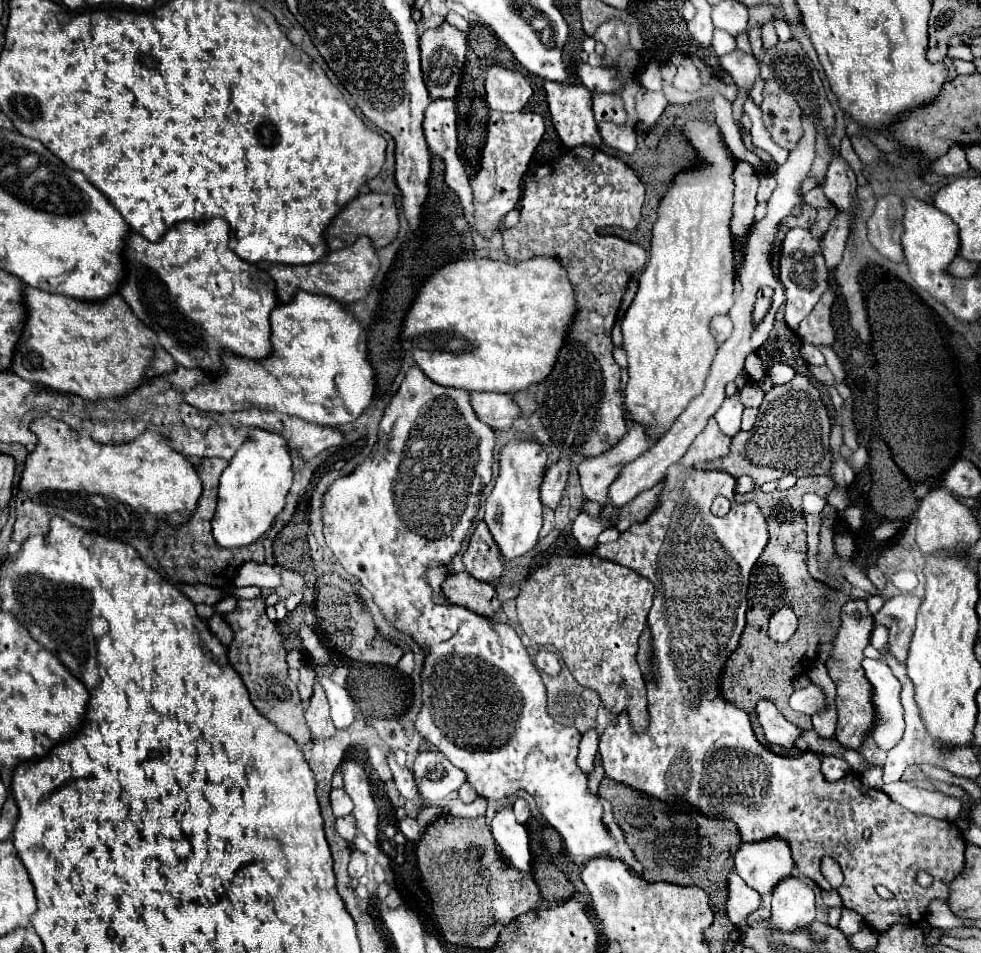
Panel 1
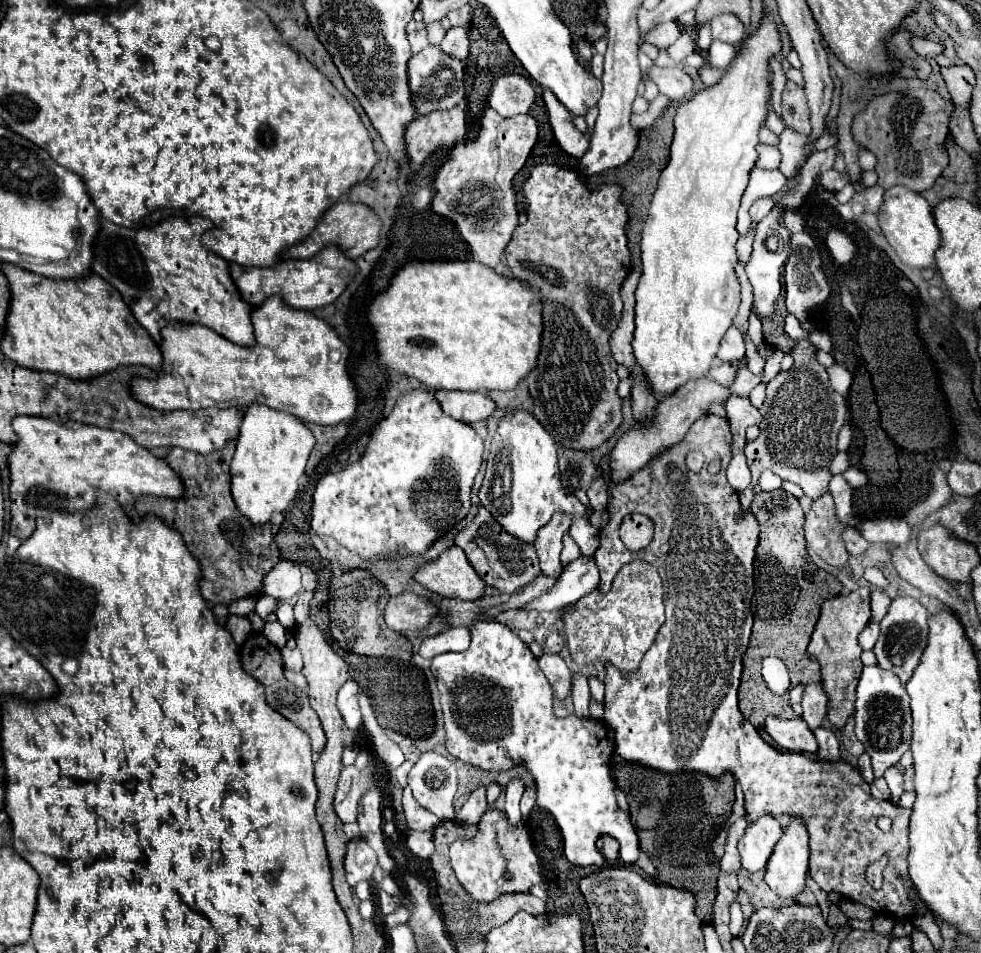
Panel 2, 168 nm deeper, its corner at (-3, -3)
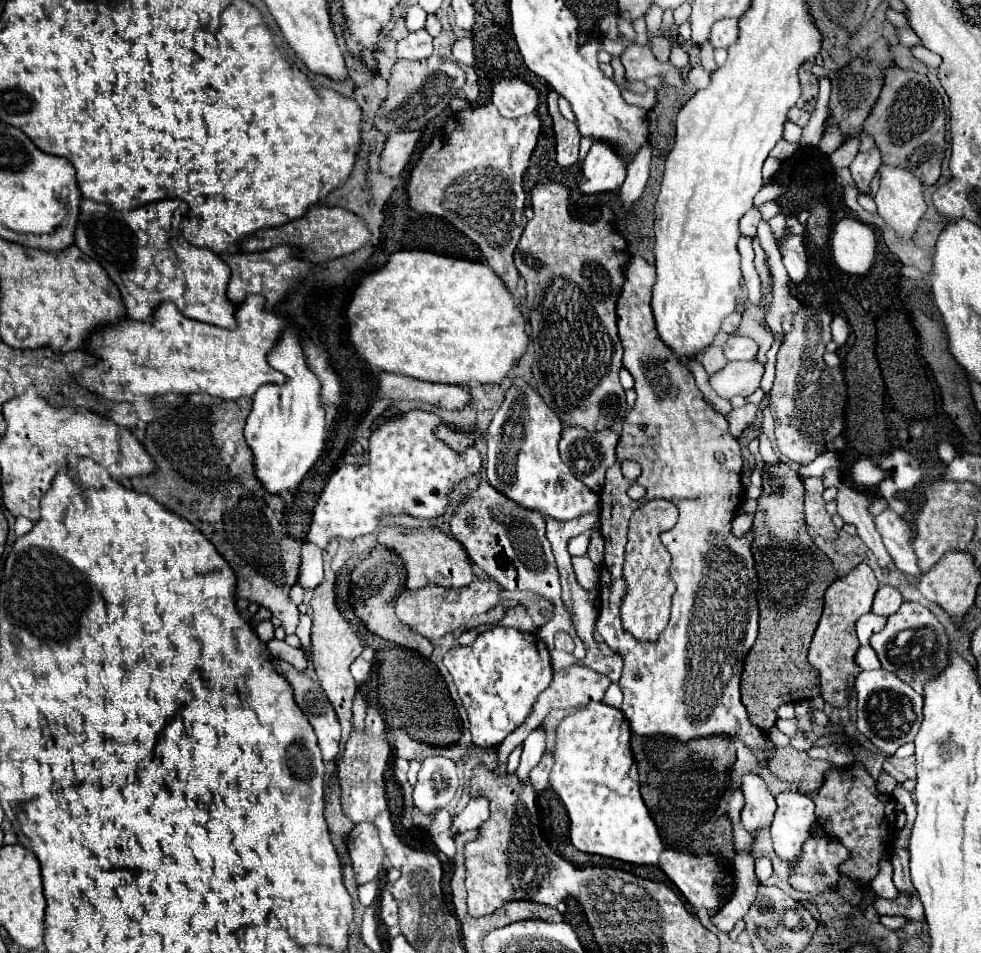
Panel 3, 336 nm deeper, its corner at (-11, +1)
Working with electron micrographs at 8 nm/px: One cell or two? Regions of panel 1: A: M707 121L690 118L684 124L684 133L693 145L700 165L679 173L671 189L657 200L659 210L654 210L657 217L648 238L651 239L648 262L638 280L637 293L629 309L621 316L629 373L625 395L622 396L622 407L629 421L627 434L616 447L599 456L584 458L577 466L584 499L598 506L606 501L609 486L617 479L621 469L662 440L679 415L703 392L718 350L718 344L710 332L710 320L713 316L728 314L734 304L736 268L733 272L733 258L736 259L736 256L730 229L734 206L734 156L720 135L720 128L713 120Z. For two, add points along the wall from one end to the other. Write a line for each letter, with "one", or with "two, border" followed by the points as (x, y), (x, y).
A: two, border (629, 423), (634, 422), (641, 426), (644, 433), (654, 442)

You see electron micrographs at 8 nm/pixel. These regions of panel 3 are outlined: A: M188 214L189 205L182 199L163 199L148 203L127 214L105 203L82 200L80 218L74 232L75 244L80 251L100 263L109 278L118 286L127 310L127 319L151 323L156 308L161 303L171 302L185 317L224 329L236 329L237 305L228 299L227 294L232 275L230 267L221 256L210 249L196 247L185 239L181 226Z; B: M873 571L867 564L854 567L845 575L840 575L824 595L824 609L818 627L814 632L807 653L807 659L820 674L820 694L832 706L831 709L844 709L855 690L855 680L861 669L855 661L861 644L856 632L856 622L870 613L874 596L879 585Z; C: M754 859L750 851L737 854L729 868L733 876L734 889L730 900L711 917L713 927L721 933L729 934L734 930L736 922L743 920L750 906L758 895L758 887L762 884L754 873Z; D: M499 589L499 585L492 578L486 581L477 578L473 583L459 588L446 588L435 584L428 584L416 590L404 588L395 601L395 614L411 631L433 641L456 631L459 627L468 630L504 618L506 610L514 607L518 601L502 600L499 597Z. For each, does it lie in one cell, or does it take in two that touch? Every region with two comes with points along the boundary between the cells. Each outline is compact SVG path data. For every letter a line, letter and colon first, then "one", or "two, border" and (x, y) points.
A: one
B: one
C: one
D: one

